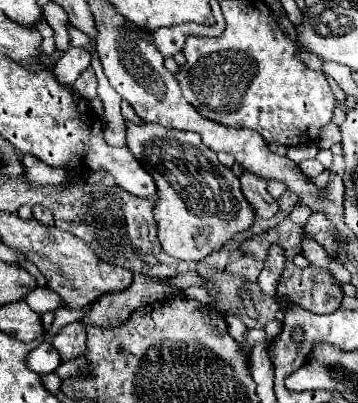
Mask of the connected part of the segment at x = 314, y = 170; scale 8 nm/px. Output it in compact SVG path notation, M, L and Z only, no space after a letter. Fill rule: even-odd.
M304 160L304 162L298 162L298 168L302 168L302 172L306 172L306 176L318 176L322 174L326 168L318 162L318 160Z

